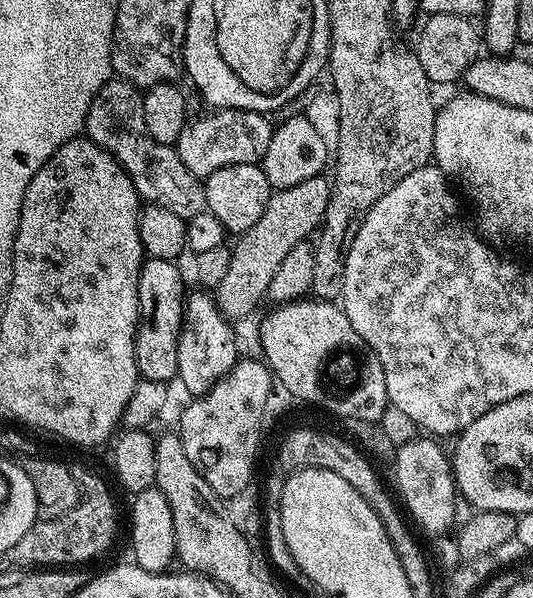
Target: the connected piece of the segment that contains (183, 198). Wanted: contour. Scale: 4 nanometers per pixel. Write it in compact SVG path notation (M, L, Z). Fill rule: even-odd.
M111 77L102 85L88 108L85 137L92 139L97 146L103 146L125 168L132 184L138 189L139 199L160 208L168 208L168 212L176 212L176 216L189 220L206 209L203 179L184 168L184 160L180 160L174 146L165 146L152 140L144 124L142 95L143 91L125 78Z

